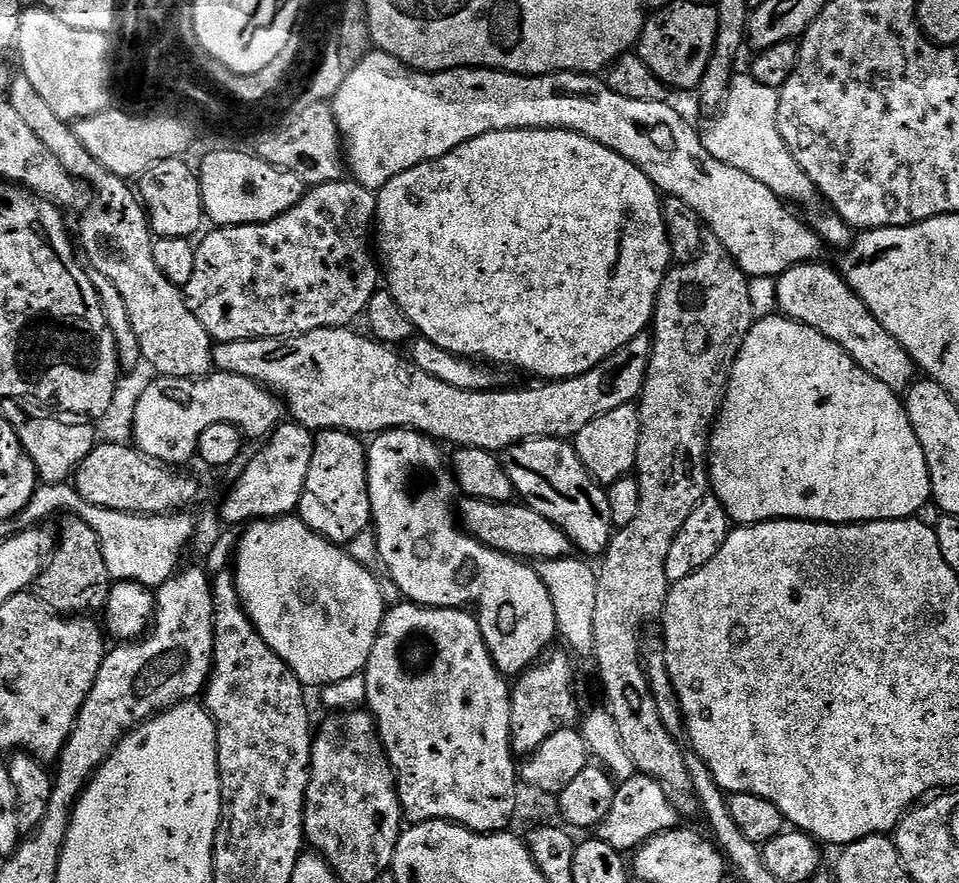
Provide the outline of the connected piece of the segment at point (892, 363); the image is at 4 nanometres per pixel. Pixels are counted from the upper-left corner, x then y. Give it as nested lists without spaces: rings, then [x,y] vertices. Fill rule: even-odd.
[[[821,262],[796,264],[787,268],[776,280],[776,306],[789,320],[797,320],[799,324],[810,326],[822,335],[842,346],[850,358],[866,374],[873,376],[878,382],[890,386],[897,394],[903,393],[913,383],[918,369],[908,357],[897,340],[890,335],[870,314],[868,307],[854,294],[852,287],[846,283],[835,267]]]

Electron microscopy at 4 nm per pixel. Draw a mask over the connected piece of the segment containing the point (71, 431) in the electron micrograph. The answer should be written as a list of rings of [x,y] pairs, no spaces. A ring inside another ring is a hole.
[[[5,400],[2,404],[2,415],[10,422],[10,426],[18,434],[26,454],[36,467],[37,477],[45,484],[62,484],[71,481],[76,468],[96,449],[98,443],[97,429],[88,422],[69,422],[64,418],[52,416],[32,416],[28,420],[21,405],[15,400]],[[60,419],[60,420],[55,420]],[[72,423],[72,424],[67,424]]]

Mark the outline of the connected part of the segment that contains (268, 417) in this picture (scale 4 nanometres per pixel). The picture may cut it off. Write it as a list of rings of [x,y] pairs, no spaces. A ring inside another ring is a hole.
[[[213,371],[211,374],[194,380],[186,378],[174,378],[173,376],[157,375],[156,380],[149,379],[146,390],[138,401],[134,413],[132,440],[135,447],[145,452],[152,460],[159,460],[162,464],[169,466],[188,466],[193,456],[196,455],[198,438],[206,426],[214,426],[218,422],[226,422],[234,425],[244,433],[245,437],[260,436],[267,438],[271,436],[275,428],[279,428],[286,408],[279,396],[273,394],[269,389],[263,388],[261,384],[255,384],[250,378],[242,378],[233,372]]]

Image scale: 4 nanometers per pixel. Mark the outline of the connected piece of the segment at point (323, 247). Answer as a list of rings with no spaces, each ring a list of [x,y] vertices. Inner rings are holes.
[[[341,178],[309,187],[293,208],[270,222],[213,227],[213,232],[195,245],[194,274],[182,288],[188,309],[213,341],[221,344],[355,325],[355,320],[367,313],[370,298],[378,291],[378,264],[373,249],[368,249],[368,236],[370,240],[376,218],[376,198],[373,189],[364,188],[351,178]]]

